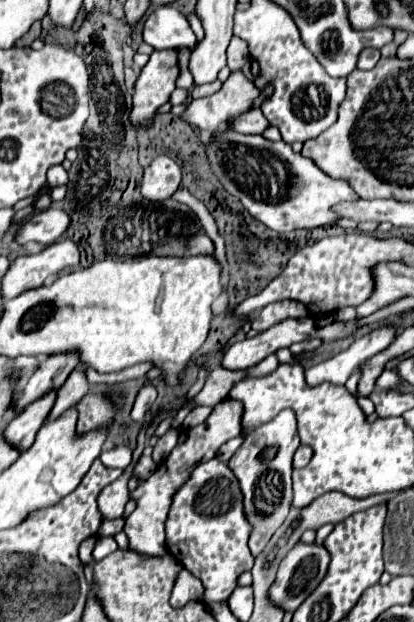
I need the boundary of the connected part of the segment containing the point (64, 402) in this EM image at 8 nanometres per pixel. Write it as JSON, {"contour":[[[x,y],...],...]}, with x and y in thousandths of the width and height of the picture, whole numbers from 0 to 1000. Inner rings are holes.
{"contour":[[[186,588],[167,601],[162,614],[138,630],[138,646],[133,646],[133,653],[128,653],[128,659],[123,659],[114,675],[128,675],[128,672],[147,669],[157,659],[176,656],[215,630],[215,614],[210,614],[205,598],[210,598],[210,588]]]}

